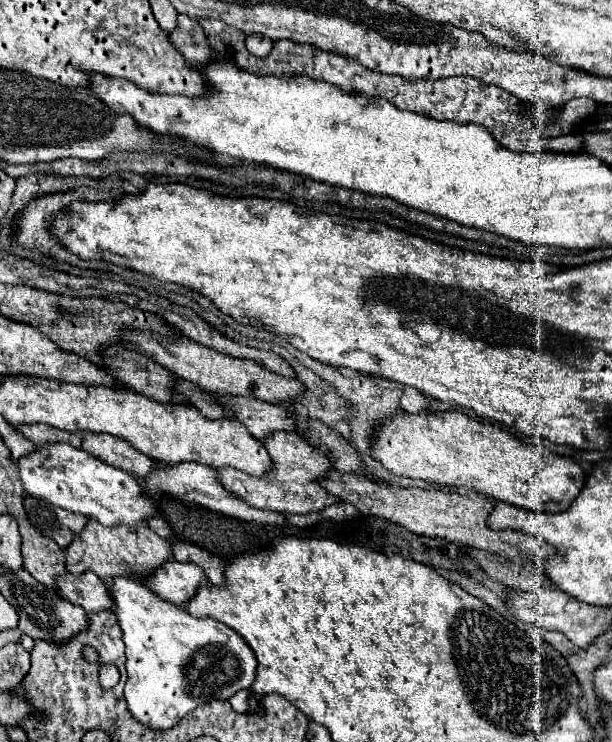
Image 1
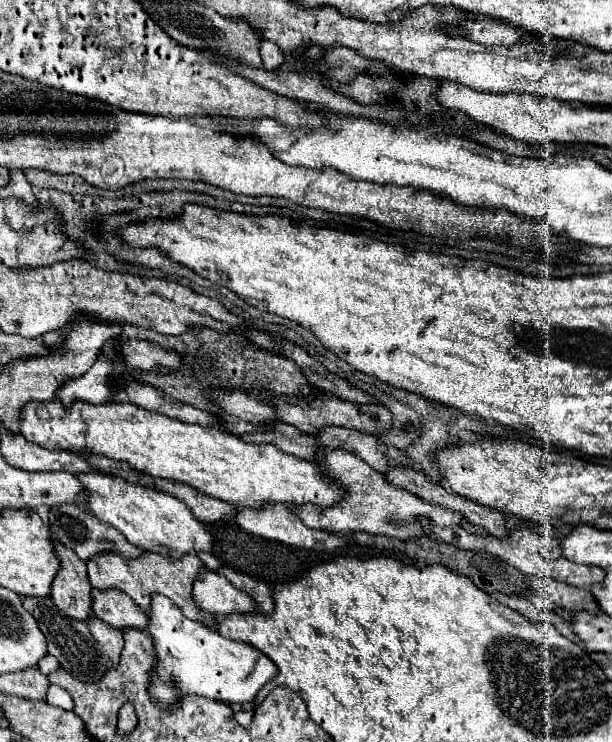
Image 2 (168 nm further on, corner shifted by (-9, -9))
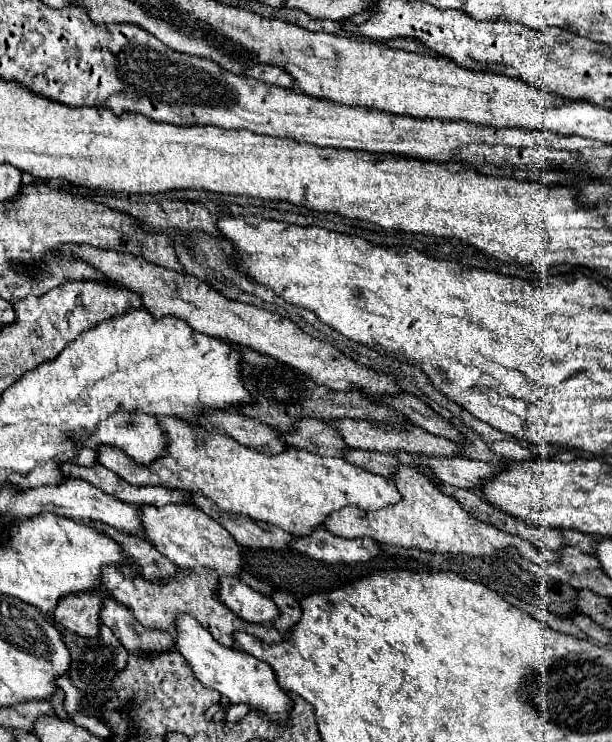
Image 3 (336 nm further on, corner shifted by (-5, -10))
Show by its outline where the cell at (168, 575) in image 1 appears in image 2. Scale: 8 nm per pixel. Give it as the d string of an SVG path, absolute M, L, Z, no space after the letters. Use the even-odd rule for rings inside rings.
M203 569L193 583L193 601L199 611L213 613L217 619L227 617L233 611L253 611L255 603L247 593L239 593L225 577Z

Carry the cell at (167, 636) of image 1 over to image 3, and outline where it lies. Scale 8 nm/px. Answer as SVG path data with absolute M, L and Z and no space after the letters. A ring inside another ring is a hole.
M193 616L177 618L177 650L189 662L199 682L217 690L221 696L227 696L231 704L247 704L249 710L267 718L271 724L285 726L291 716L291 698L275 682L271 666L237 648L225 648Z

